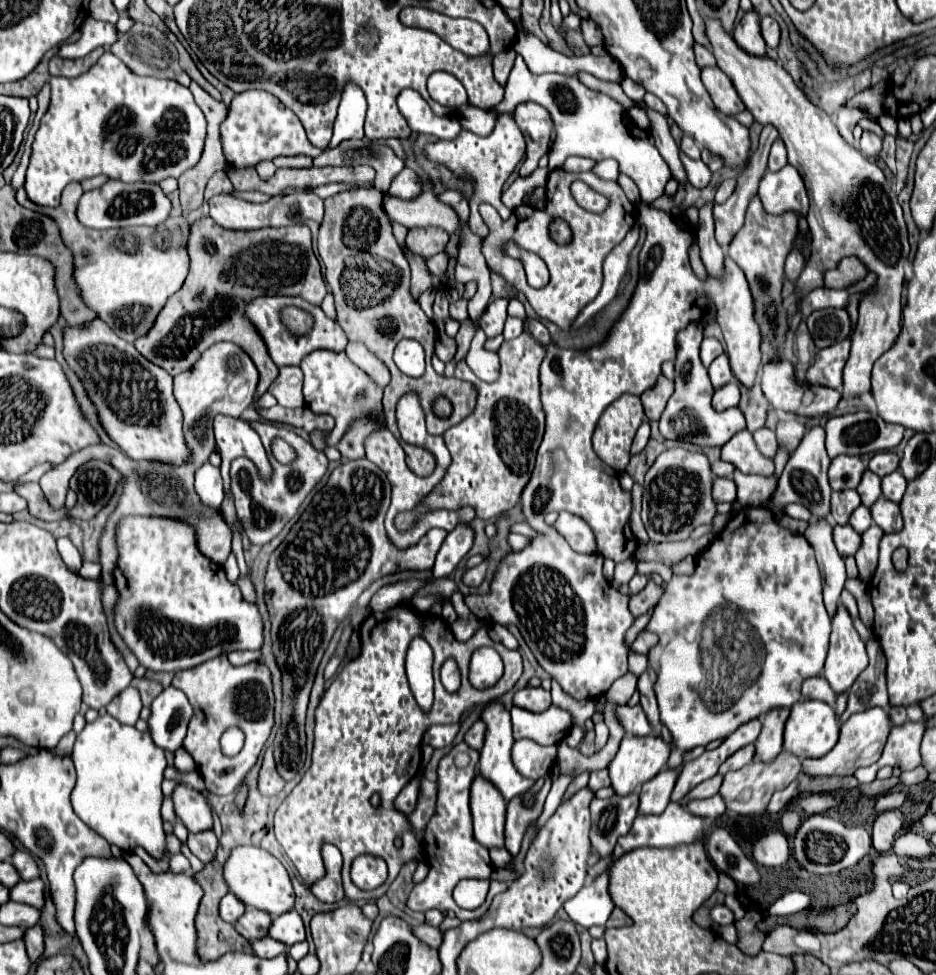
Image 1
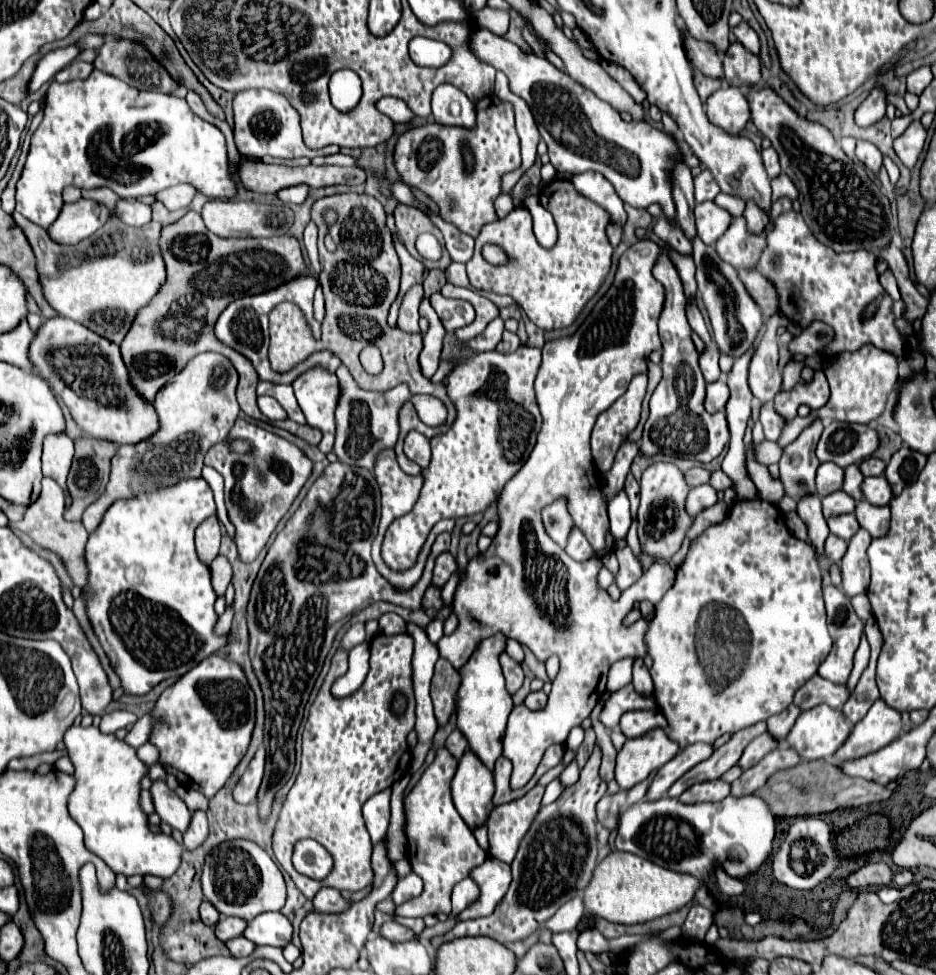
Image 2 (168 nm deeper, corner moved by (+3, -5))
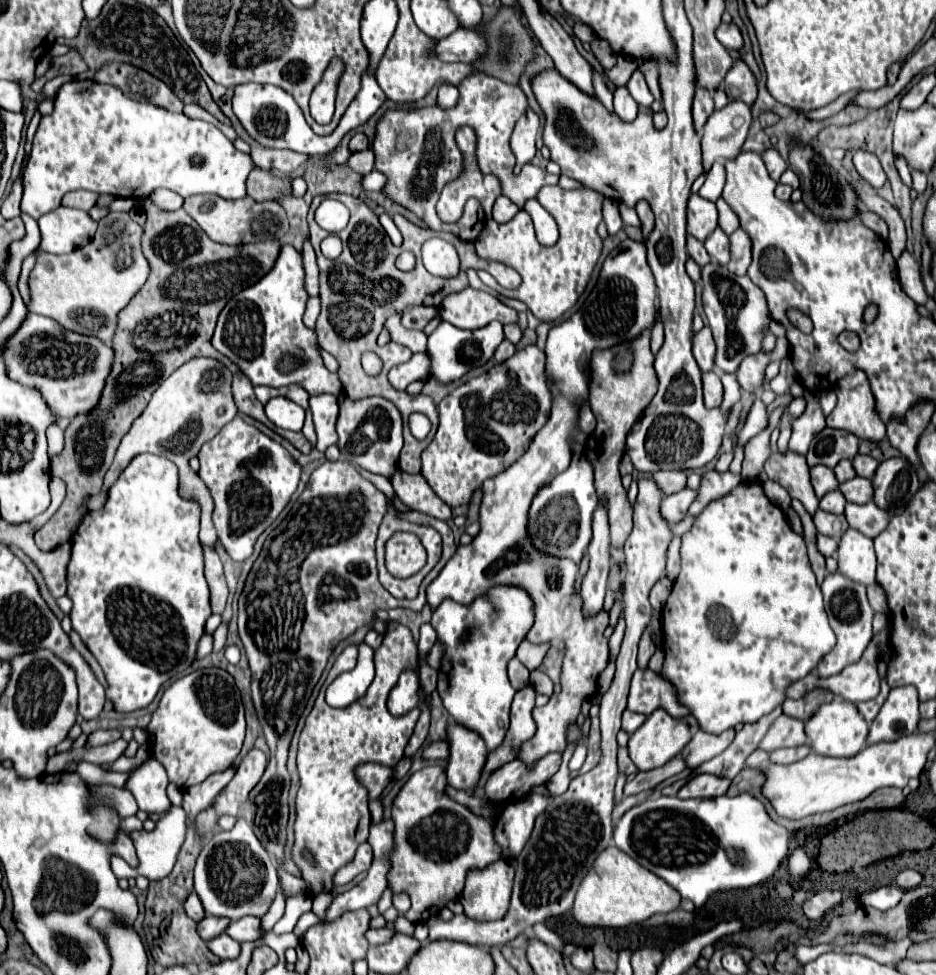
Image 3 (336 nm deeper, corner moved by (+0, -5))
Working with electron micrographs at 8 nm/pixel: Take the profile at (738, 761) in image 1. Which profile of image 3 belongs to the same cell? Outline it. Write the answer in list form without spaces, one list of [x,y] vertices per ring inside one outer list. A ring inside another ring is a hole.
[[[782,714],[770,726],[770,730],[766,732],[766,736],[762,738],[758,748],[764,750],[764,752],[772,752],[772,750],[778,750],[778,748],[796,748],[796,746],[802,746],[802,744],[806,744],[804,724],[796,718],[788,718],[788,716]]]

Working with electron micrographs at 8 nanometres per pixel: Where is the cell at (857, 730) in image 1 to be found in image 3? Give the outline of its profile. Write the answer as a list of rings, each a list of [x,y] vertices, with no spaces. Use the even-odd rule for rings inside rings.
[[[892,688],[878,716],[870,724],[866,744],[894,742],[900,736],[908,736],[916,730],[920,720],[916,688]]]

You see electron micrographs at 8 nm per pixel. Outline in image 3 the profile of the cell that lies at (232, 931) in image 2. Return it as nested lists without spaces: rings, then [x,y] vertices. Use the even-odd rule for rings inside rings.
[[[206,916],[202,922],[198,922],[198,934],[208,942],[220,934],[226,932],[230,920],[228,918],[218,918],[218,916]]]

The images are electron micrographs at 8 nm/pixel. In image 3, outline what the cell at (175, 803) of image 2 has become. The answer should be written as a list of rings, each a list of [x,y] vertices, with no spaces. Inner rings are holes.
[[[154,758],[144,762],[138,770],[134,770],[126,782],[126,788],[134,794],[138,808],[158,816],[166,814],[172,806],[172,802],[166,796],[166,786],[166,770]]]

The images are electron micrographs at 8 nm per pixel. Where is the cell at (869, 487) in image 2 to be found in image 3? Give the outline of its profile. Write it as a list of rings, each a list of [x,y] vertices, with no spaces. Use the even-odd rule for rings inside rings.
[[[852,478],[844,484],[840,484],[840,490],[842,494],[846,496],[848,502],[854,502],[854,504],[866,504],[874,498],[874,486],[872,486],[872,480],[868,478]]]

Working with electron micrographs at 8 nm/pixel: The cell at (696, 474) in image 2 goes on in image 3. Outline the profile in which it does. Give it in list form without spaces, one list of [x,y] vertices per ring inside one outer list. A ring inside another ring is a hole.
[[[656,472],[652,474],[652,478],[664,486],[666,494],[674,494],[686,488],[686,474],[684,472]]]

